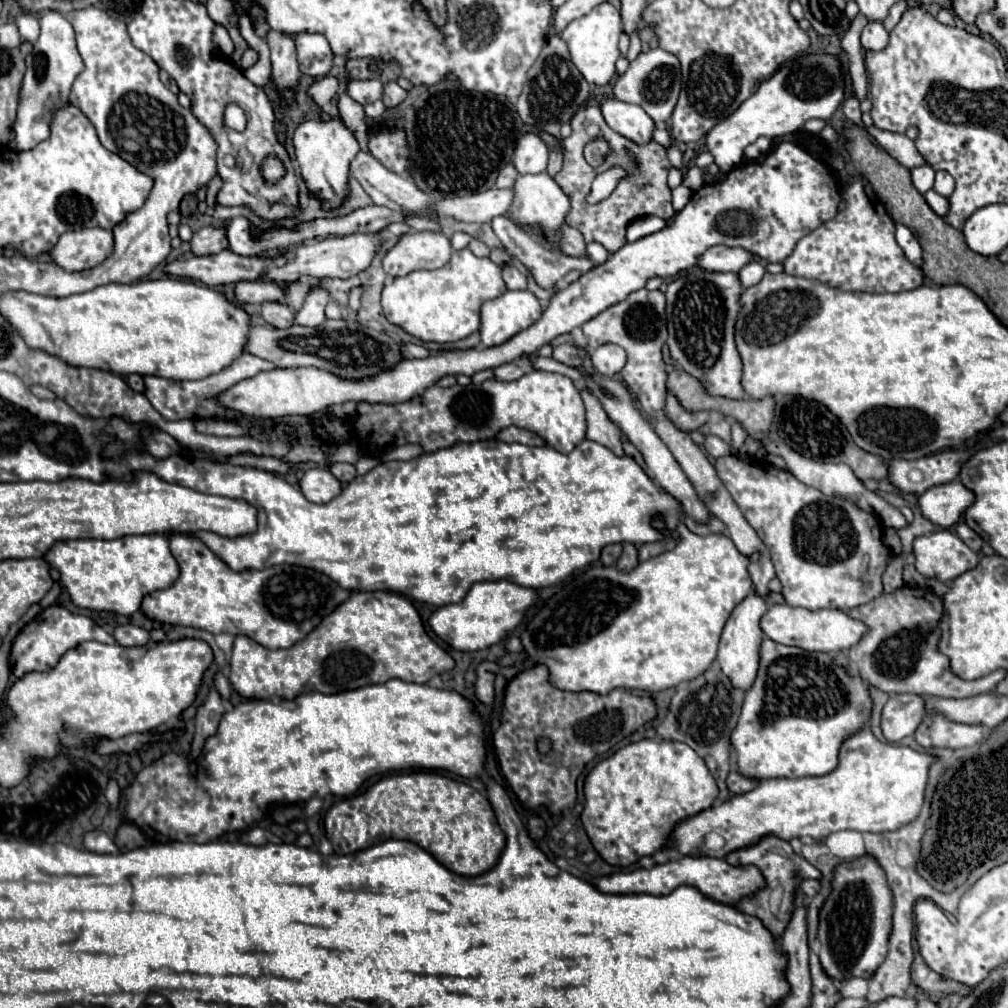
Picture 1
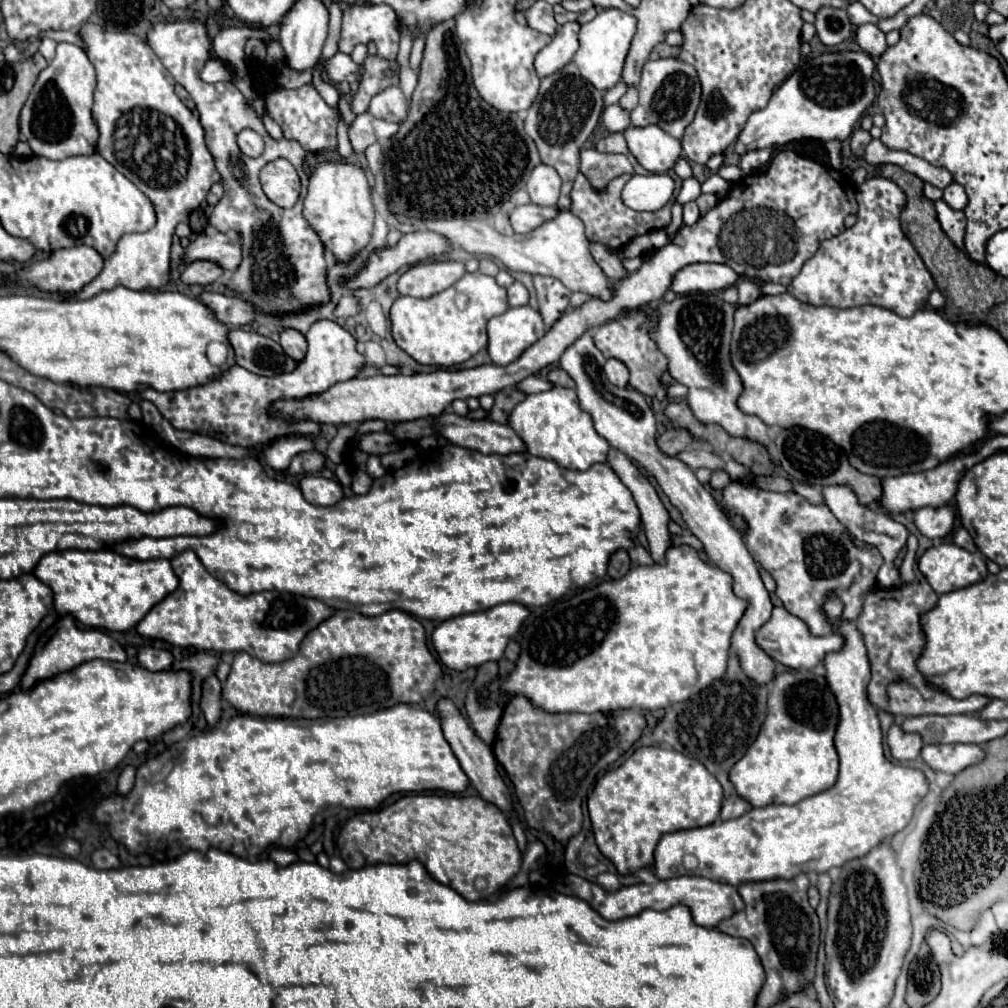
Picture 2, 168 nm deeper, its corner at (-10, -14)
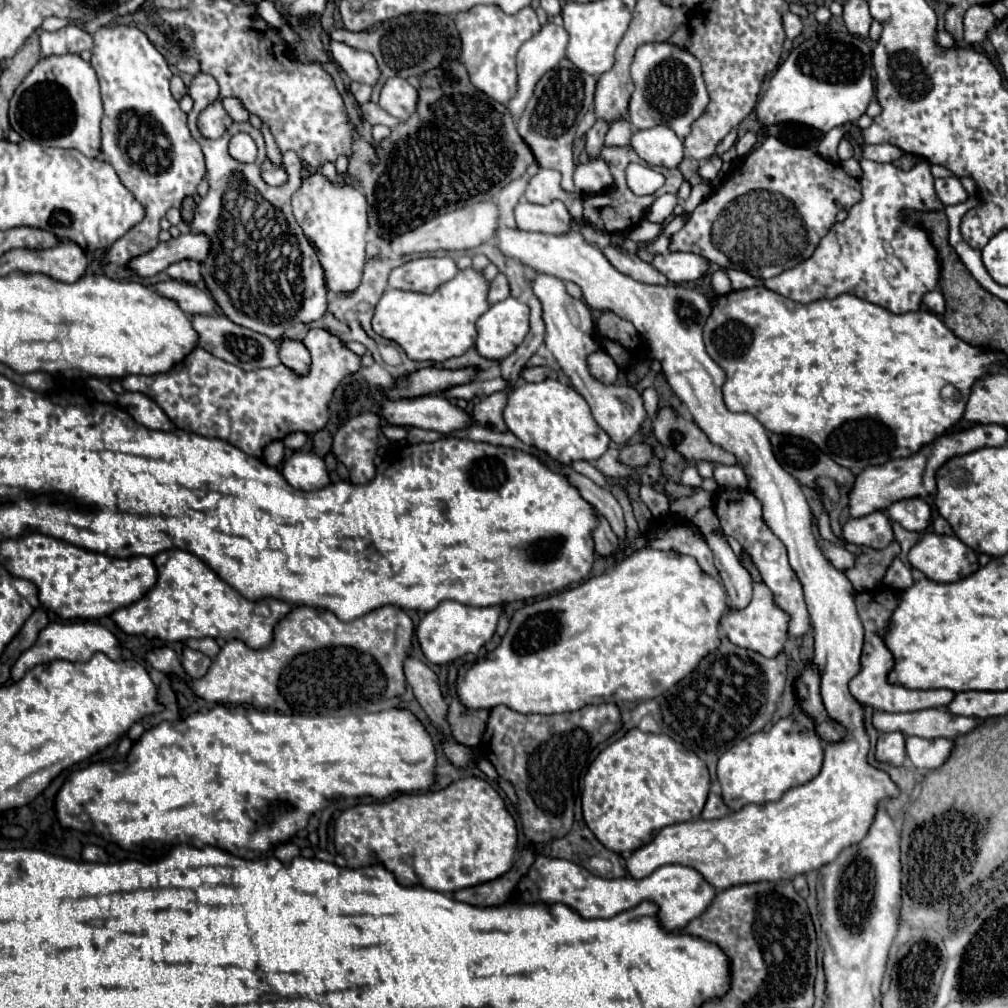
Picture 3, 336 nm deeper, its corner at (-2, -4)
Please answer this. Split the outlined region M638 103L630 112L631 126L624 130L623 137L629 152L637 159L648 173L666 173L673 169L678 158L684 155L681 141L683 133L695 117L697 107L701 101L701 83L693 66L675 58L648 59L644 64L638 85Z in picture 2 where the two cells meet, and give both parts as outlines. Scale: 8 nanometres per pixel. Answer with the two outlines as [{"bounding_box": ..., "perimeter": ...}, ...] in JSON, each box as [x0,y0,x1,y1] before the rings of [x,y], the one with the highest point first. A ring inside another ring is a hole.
[{"bounding_box":[630,58,701,139],"perimeter":[[[675,58],[648,59],[644,64],[638,85],[638,103],[630,112],[632,126],[643,127],[656,124],[676,139],[683,133],[695,117],[701,101],[701,83],[693,66]]]},{"bounding_box":[622,124,684,173],"perimeter":[[[656,124],[629,126],[622,133],[629,152],[648,173],[666,173],[684,155],[680,139],[673,138]]]}]

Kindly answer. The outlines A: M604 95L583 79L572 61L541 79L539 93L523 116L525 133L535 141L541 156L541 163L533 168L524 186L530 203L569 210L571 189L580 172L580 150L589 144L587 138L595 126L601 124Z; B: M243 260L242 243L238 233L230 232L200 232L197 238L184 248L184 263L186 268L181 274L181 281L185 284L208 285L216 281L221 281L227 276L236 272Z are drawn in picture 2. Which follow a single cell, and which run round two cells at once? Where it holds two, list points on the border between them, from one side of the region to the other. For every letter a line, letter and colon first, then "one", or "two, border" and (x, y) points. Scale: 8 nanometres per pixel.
A: two, border (541, 161), (548, 163), (560, 178), (561, 184), (556, 206)
B: two, border (186, 263), (194, 259), (208, 259), (216, 262), (227, 273)

